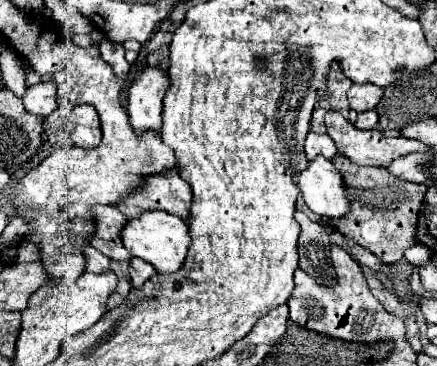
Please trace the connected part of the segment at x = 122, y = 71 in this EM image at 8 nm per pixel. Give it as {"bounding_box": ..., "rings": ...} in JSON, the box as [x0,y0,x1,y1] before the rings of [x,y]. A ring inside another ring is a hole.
{"bounding_box":[98,39,130,75],"rings":[[[102,39],[100,45],[98,45],[98,49],[102,53],[102,59],[114,67],[116,75],[126,75],[130,71],[128,61],[124,59],[124,47],[122,47],[122,43],[112,43],[110,39]]]}

